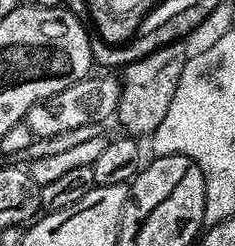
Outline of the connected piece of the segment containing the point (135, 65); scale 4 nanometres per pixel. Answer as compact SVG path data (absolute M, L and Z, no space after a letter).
M183 41L170 43L122 68L117 119L132 131L128 131L132 136L150 136L151 132L157 129L157 125L165 121L169 101L173 101L173 93L177 93L181 69L185 69L189 58L187 45Z

